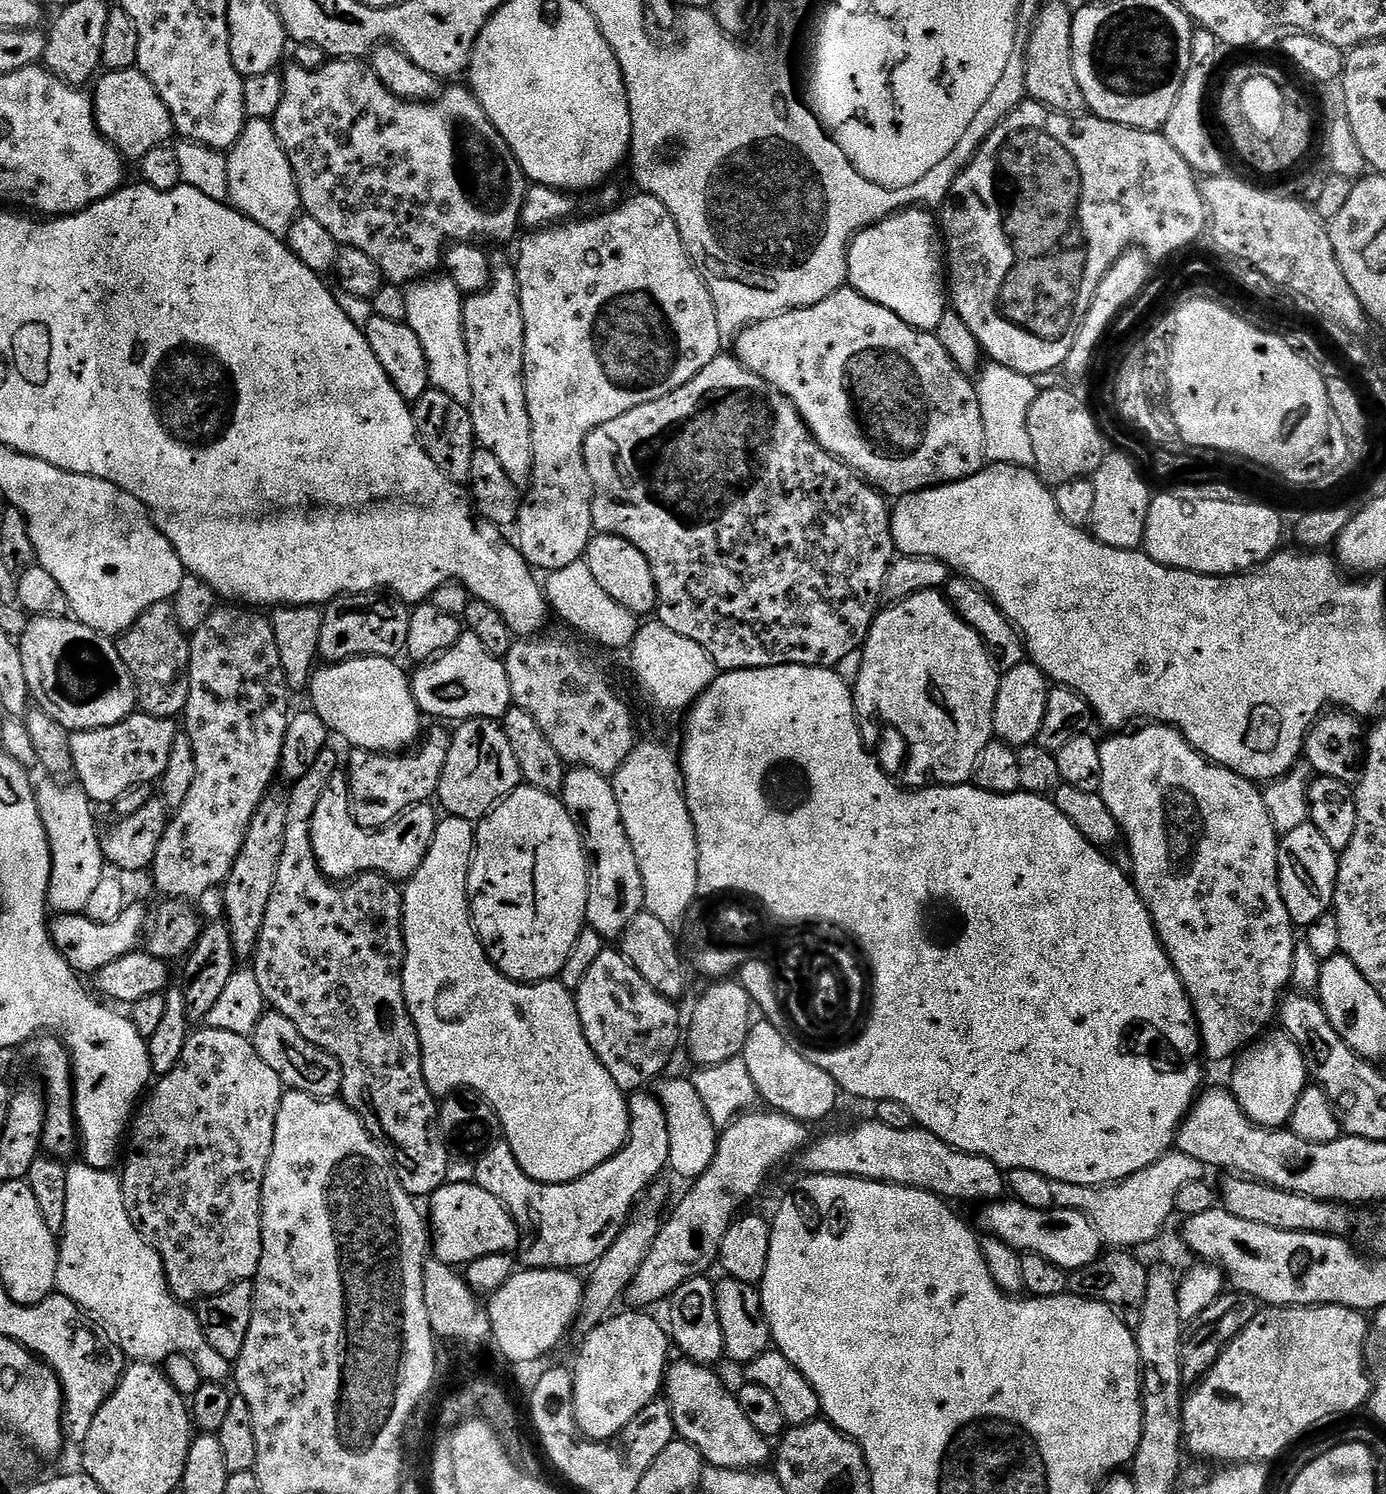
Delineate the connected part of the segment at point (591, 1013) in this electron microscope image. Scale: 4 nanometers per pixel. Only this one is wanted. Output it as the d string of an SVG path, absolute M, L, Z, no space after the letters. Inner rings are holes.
M606 950L598 954L594 966L590 966L586 978L582 978L582 986L575 988L574 995L590 1050L598 1054L598 1062L606 1066L610 1078L618 1082L625 1094L647 1089L651 1080L659 1081L665 1075L663 1072L676 1047L682 1044L680 1012L673 1001L658 994L658 990L634 970L623 952Z

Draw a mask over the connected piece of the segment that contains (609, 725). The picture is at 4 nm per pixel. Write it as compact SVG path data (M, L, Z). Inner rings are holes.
M520 638L502 658L506 666L506 678L510 678L512 703L531 714L538 722L542 734L550 738L550 746L558 750L565 765L572 768L589 768L606 777L613 777L636 749L636 720L628 704L612 689L604 668L588 652L579 652L564 640L540 640L544 638Z

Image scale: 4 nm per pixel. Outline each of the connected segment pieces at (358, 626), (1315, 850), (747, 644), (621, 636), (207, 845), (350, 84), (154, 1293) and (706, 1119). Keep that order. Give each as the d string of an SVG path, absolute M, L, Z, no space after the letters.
M384 594L340 596L326 605L323 614L319 659L328 664L340 664L358 656L396 658L407 649L410 608L402 600L389 599Z
M1310 822L1298 826L1298 830L1290 830L1290 834L1280 836L1278 843L1280 893L1293 925L1307 926L1318 922L1318 918L1329 915L1334 908L1340 865L1338 853L1326 843L1326 838L1322 838L1322 834L1318 834L1318 830Z
M735 355L716 356L710 366L694 374L686 386L666 394L666 398L646 402L646 406L634 406L634 410L626 410L626 414L610 418L610 422L602 422L602 426L595 428L586 438L584 457L588 480L592 484L593 529L599 535L617 536L642 550L654 574L655 619L666 626L666 630L674 630L674 634L682 634L682 638L698 642L698 646L710 654L720 672L783 664L835 669L840 666L836 664L842 663L847 656L855 657L863 649L872 621L882 604L880 595L886 582L886 570L897 555L889 501L863 476L830 455L812 437L798 409L778 389L758 378L758 374L754 374Z
M587 559L574 562L570 566L562 566L562 570L554 570L543 577L542 587L544 599L548 601L549 609L560 620L565 620L576 632L581 632L588 640L601 644L604 648L631 649L636 631L640 629L641 621L626 606L618 606L602 585L594 579Z
M248 606L216 607L210 614L210 618L206 618L206 622L202 622L202 626L198 626L198 630L191 633L188 649L190 650L188 697L182 713L182 732L183 735L190 738L190 742L194 746L196 777L194 778L194 786L190 786L190 794L186 794L186 802L182 802L182 806L171 813L166 830L162 834L162 842L158 842L158 854L154 854L150 875L152 875L153 882L156 883L157 890L164 895L164 898L196 902L199 896L206 895L211 888L219 889L224 881L228 879L230 870L242 850L242 842L246 838L246 830L254 818L256 808L264 801L264 797L269 795L271 788L268 787L271 786L272 779L278 776L280 772L282 746L284 745L290 719L290 711L288 712L290 689L286 682L286 674L282 670L282 658L278 658L278 646L274 642L271 619L263 611L253 610Z
M332 58L318 68L291 67L285 67L282 72L282 106L278 106L272 120L272 128L278 134L278 142L282 142L282 150L286 150L286 158L290 158L303 211L318 218L318 222L322 222L322 226L326 226L326 230L334 234L337 244L346 248L357 248L362 250L362 254L370 254L370 258L378 262L387 283L407 286L433 275L443 265L445 251L453 242L508 240L515 234L516 227L521 227L520 215L530 181L514 158L510 146L502 138L502 134L492 125L490 118L486 118L486 110L482 110L471 88L445 87L439 95L427 102L403 100L391 92L378 78L376 71L360 58Z
M77 1162L68 1168L66 1178L66 1222L59 1237L60 1257L56 1275L56 1292L70 1298L89 1317L97 1316L114 1337L114 1343L125 1357L132 1362L156 1364L166 1362L172 1356L189 1356L198 1366L198 1374L204 1382L224 1382L230 1376L230 1361L222 1358L214 1346L206 1342L202 1326L195 1311L187 1303L173 1296L168 1288L168 1279L162 1266L162 1258L150 1242L130 1222L126 1214L124 1185L115 1171L91 1168L88 1164Z
M674 1078L665 1079L660 1085L658 1099L666 1114L667 1129L670 1135L670 1154L668 1155L669 1169L675 1171L680 1177L695 1181L701 1174L709 1169L717 1152L719 1131L712 1122L704 1102L692 1084L691 1079Z

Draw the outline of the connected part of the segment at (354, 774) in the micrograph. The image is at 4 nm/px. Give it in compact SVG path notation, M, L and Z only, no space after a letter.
M432 736L426 740L419 745L420 752L412 750L407 754L367 752L365 748L349 751L348 768L346 767L348 794L352 816L359 828L386 828L409 808L429 803L439 793L442 766L446 766L449 737Z

